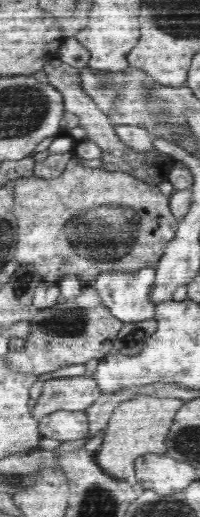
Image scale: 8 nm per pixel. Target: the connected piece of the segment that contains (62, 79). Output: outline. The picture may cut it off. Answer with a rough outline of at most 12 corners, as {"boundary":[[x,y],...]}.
{"boundary":[[49,60],[48,83],[101,150],[102,170],[158,186],[176,160],[130,149],[81,87],[79,69]]}

